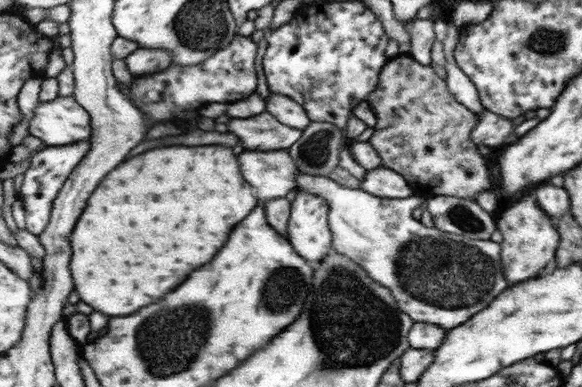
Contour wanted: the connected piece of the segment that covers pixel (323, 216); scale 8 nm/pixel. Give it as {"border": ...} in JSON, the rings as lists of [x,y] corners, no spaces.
{"border":[[[297,190],[289,221],[290,242],[310,264],[321,262],[333,250],[329,207],[322,197]]]}

